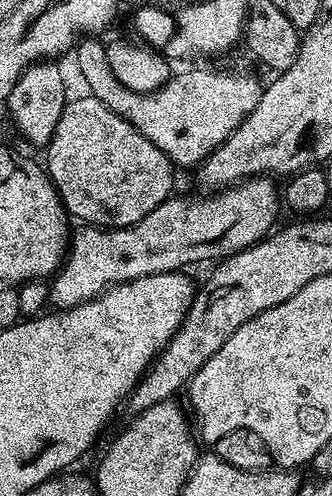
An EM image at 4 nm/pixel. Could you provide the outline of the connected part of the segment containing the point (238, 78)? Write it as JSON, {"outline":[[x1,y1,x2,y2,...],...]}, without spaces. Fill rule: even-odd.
{"outline":[[83,38,73,49,75,64,87,83,86,91,93,98,105,102,113,114,125,118,157,150,170,158,172,165,194,169,203,163,217,146,221,146,245,122,245,118,261,102,264,85,247,72,214,72,211,68,191,68,188,72,176,71,157,90,138,92,121,86,117,74,107,61,107,49,99,38]]}

